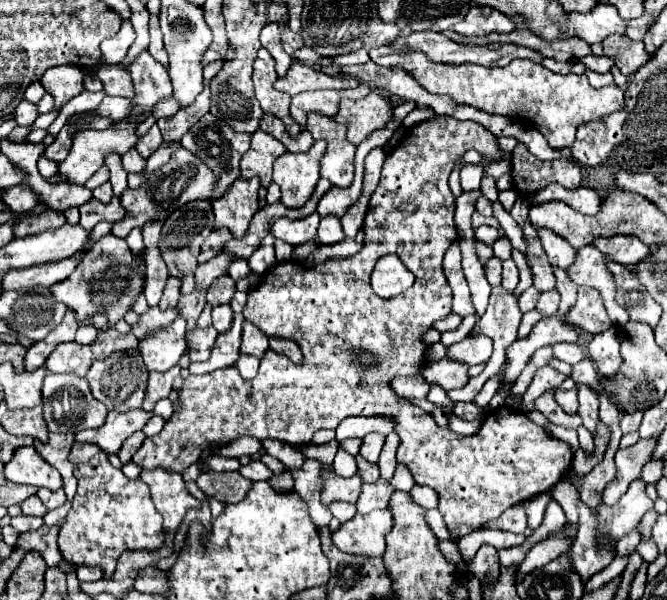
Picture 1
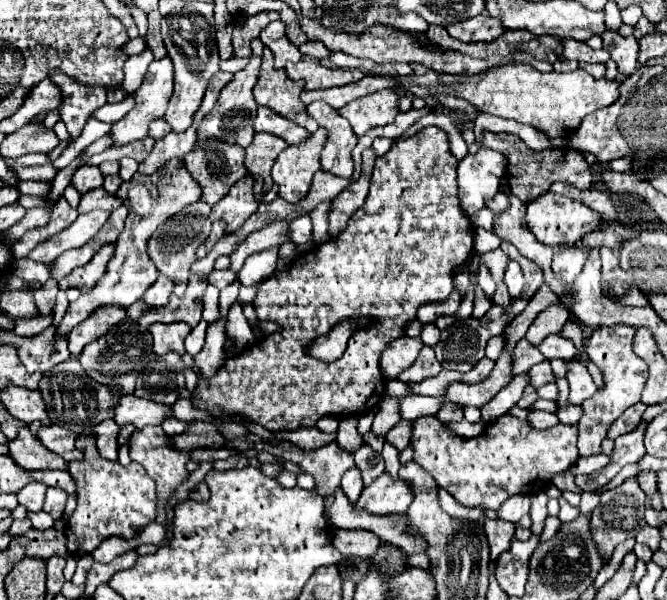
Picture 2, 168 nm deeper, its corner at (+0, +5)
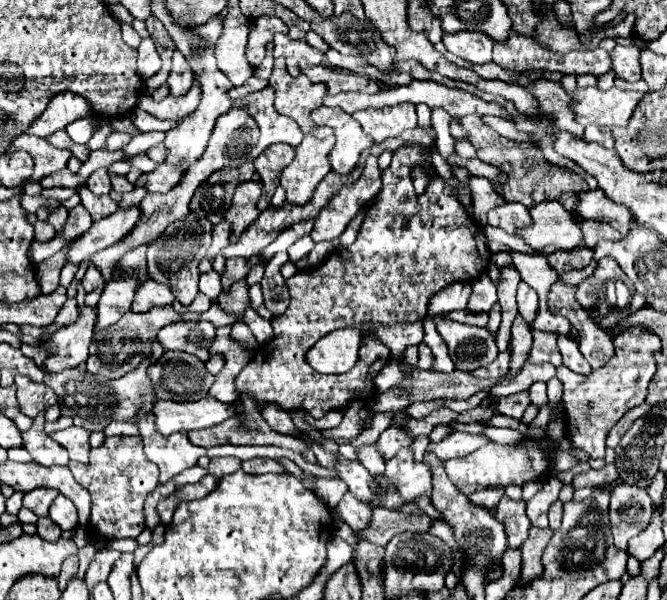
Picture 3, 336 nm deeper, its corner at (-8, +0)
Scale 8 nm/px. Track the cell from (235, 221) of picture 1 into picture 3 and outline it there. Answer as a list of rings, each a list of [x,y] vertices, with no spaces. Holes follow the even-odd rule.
[[[245,181],[239,183],[239,187],[235,189],[231,207],[225,215],[225,219],[231,223],[231,239],[237,239],[243,233],[243,229],[259,217],[257,199],[261,195],[261,189],[263,185],[259,181]]]

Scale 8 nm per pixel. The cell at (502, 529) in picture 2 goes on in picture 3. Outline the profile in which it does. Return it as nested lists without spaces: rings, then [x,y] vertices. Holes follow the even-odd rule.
[[[501,497],[497,509],[495,509],[495,517],[497,521],[501,521],[505,525],[505,533],[507,533],[507,541],[511,547],[519,547],[529,533],[529,517],[525,513],[525,501],[513,501],[509,497]]]

